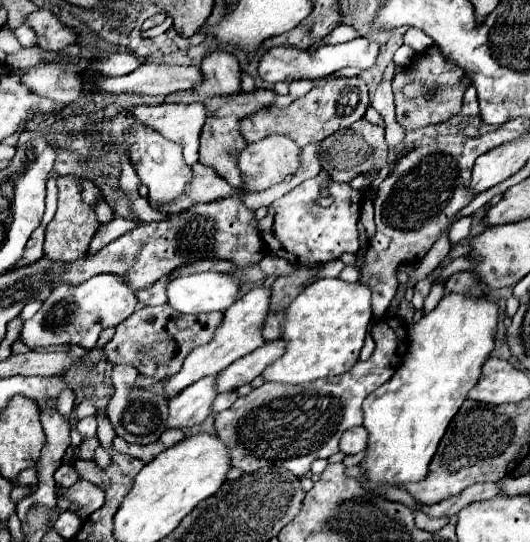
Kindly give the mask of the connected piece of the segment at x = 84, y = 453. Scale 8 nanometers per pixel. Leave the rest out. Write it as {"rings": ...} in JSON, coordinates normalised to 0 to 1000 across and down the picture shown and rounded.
{"rings":[[[175,806],[175,810],[160,810],[153,817],[153,836],[149,836],[149,847],[175,847],[175,832],[187,825],[187,810]]]}

